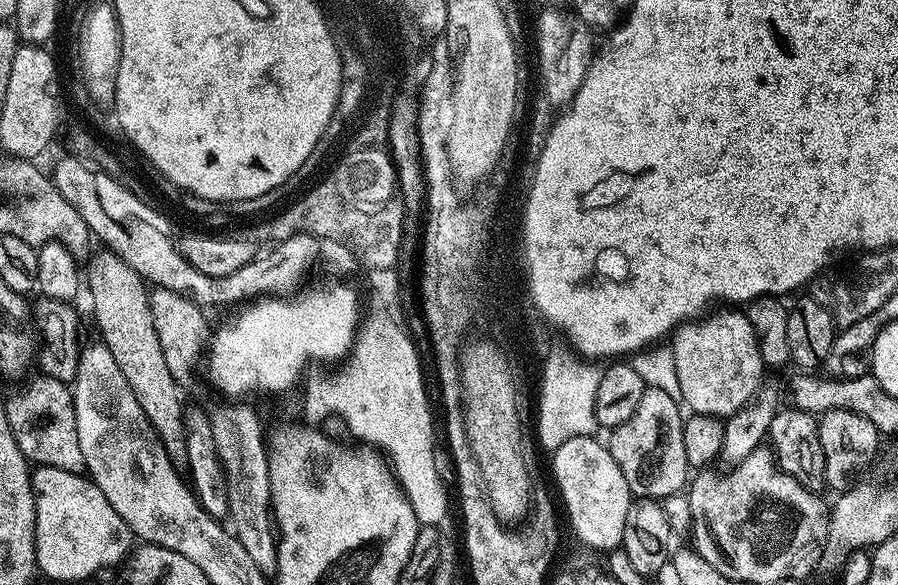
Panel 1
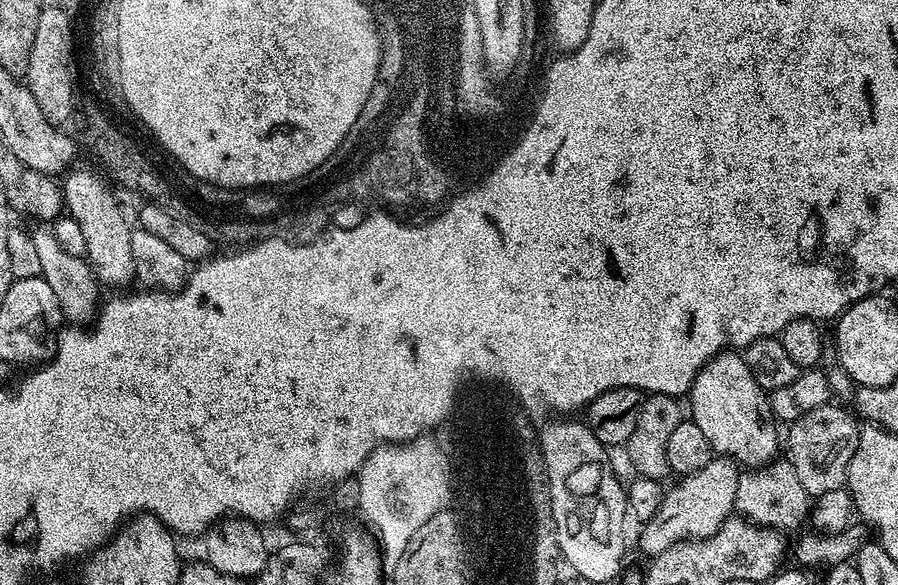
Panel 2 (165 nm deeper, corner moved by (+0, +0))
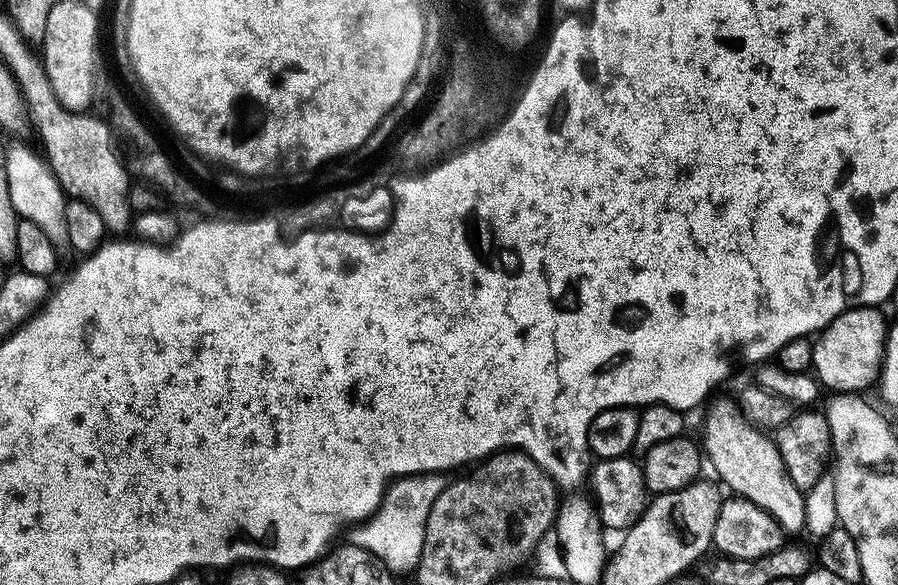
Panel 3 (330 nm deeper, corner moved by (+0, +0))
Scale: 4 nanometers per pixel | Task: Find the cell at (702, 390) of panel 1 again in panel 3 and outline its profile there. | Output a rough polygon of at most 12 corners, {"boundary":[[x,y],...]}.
{"boundary":[[735,403],[704,420],[702,452],[729,493],[805,531],[805,493],[775,439]]}

